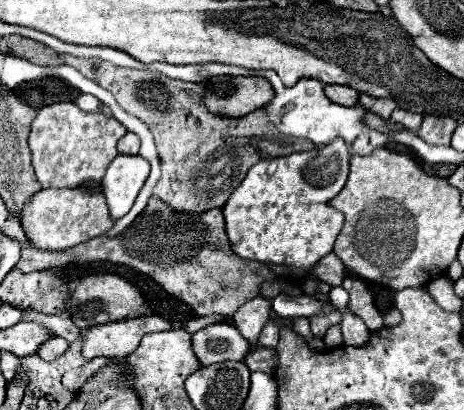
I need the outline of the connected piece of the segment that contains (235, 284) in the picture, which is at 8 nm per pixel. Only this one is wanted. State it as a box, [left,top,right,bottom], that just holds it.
[16,198,276,318]

